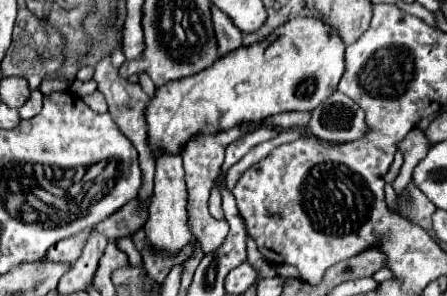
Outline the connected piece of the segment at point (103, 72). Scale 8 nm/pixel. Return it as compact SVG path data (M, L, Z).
M105 57L101 63L97 63L95 67L95 77L97 81L97 89L105 95L105 101L109 105L109 113L113 117L113 121L119 125L121 133L135 145L135 149L139 151L139 163L141 163L141 171L143 171L143 185L141 185L141 191L138 193L139 201L147 201L147 207L151 202L153 195L153 177L155 177L155 161L151 157L151 149L147 145L147 125L145 125L145 105L149 101L149 95L143 93L141 85L133 85L129 81L125 81L123 77L119 77L117 69L113 69L109 57Z

